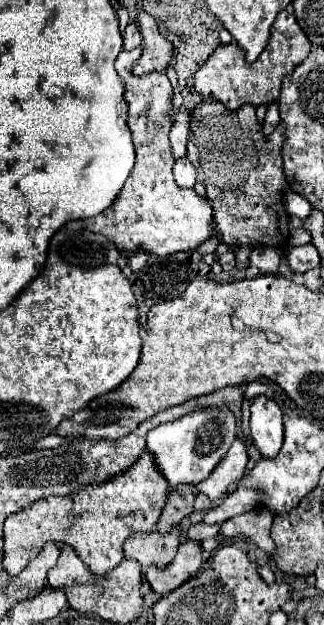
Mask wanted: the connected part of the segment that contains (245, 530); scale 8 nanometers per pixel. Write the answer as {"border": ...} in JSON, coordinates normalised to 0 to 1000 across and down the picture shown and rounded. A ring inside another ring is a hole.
{"border":[[[790,813],[778,819],[759,819],[747,826],[728,826],[728,829],[710,829],[704,835],[691,835],[685,848],[679,848],[679,858],[698,858],[698,861],[759,858],[796,877],[840,886],[840,880],[846,880],[846,867],[833,861],[840,832],[846,832],[846,822],[833,816]]]}

